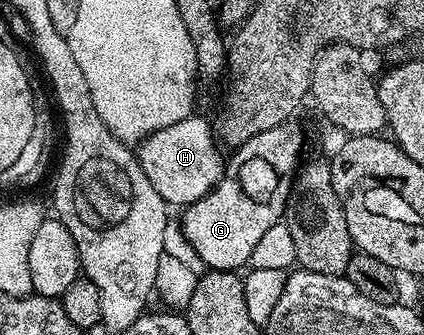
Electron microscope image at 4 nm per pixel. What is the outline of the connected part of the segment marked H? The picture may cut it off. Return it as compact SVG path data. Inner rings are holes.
M192 115L181 119L181 123L161 127L161 131L144 137L142 141L138 142L137 156L141 171L149 179L149 183L153 183L153 187L157 187L157 195L161 195L161 199L165 199L168 206L190 207L196 201L204 200L207 194L215 188L216 183L222 179L225 157L219 154L219 149L221 150L221 145L213 132L212 122L206 121L205 118L198 117L198 115Z

